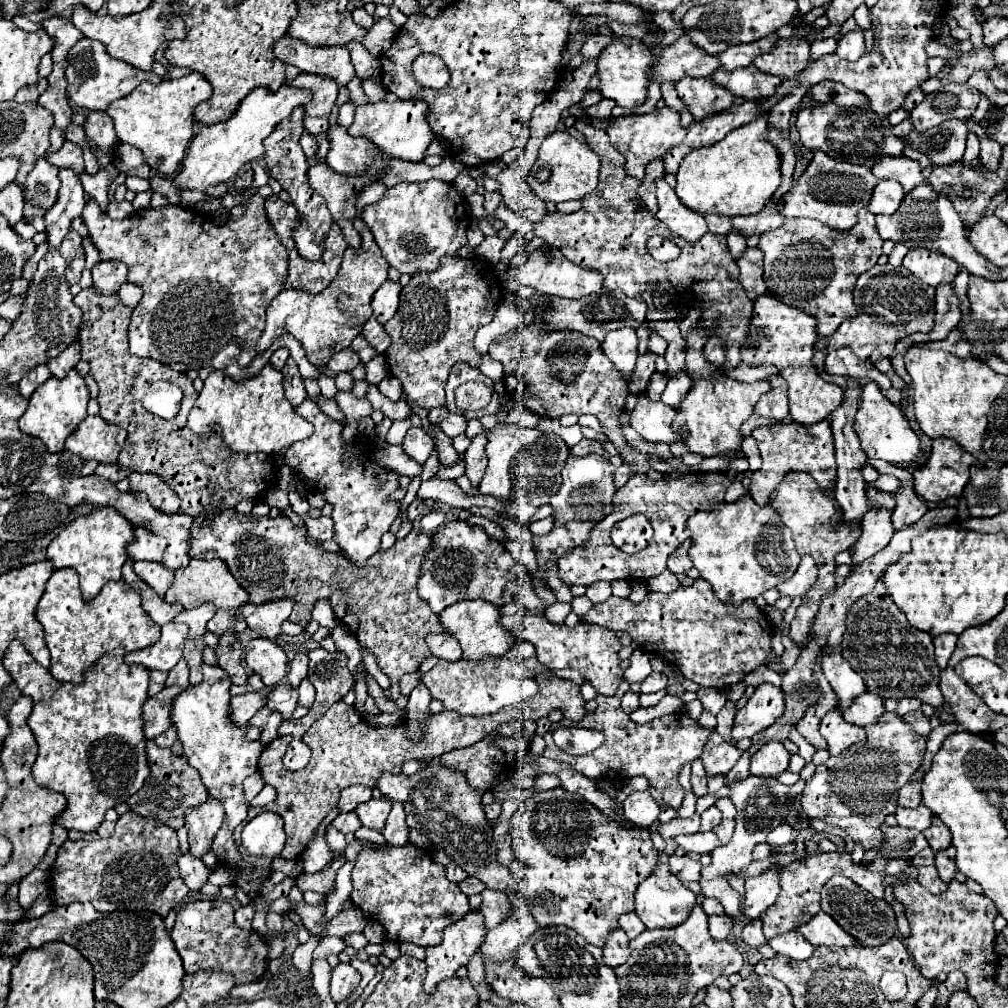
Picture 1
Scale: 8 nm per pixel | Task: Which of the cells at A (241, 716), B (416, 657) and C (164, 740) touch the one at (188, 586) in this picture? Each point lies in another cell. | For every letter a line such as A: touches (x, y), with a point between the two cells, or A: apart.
A: apart
B: touches (239, 583)
C: apart

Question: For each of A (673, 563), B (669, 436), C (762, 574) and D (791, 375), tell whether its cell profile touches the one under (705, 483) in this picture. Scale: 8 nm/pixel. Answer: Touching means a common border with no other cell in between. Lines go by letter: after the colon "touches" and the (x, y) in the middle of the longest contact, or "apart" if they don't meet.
A: touches (673, 551)
B: apart
C: touches (695, 513)
D: apart

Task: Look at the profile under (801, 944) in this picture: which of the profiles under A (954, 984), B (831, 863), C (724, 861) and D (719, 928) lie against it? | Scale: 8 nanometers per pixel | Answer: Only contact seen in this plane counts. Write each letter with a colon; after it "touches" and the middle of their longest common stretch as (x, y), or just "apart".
A: apart
B: touches (781, 933)
C: apart
D: apart

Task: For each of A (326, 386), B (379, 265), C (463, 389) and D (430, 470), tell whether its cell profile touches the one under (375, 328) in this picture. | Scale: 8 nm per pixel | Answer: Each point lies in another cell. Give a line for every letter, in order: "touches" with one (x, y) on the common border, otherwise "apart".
A: apart
B: touches (364, 323)
C: apart
D: apart

